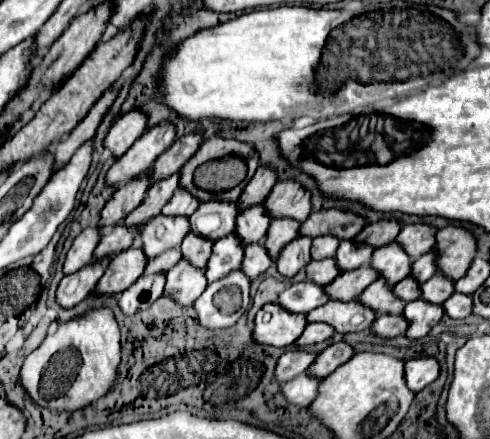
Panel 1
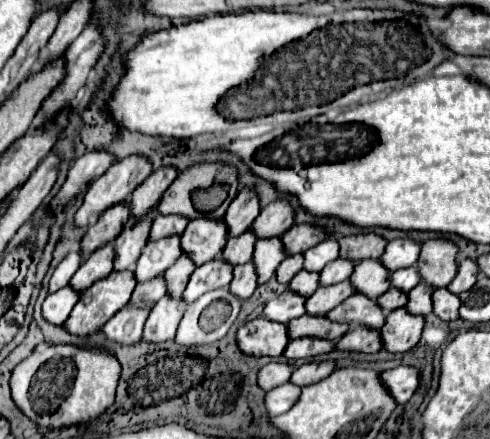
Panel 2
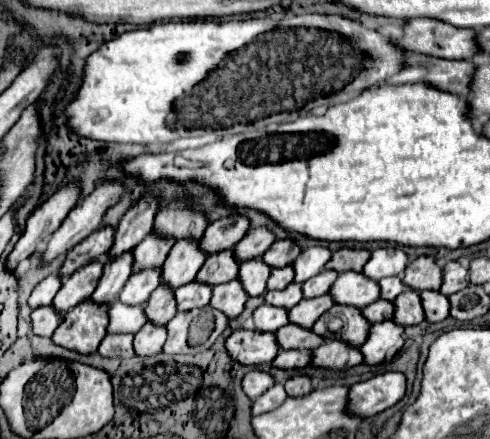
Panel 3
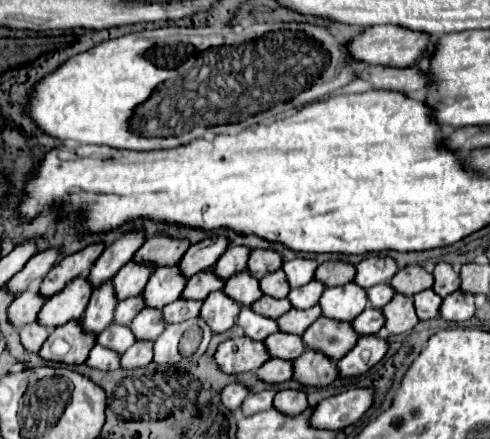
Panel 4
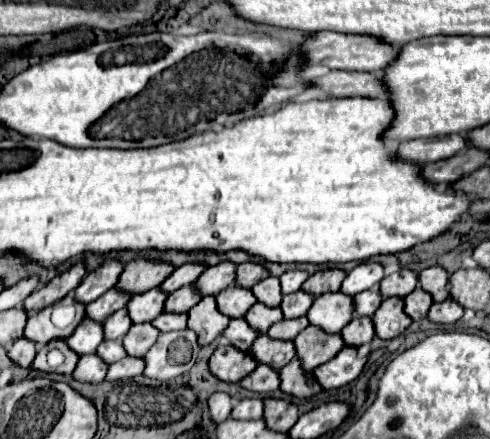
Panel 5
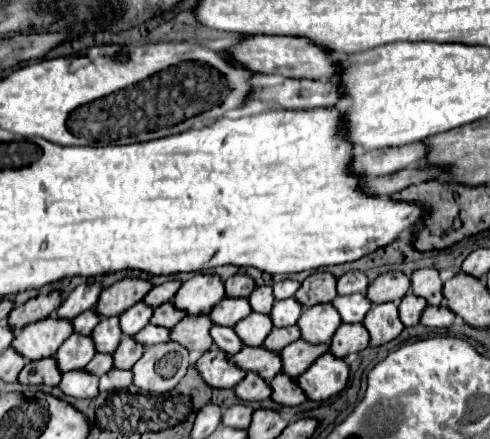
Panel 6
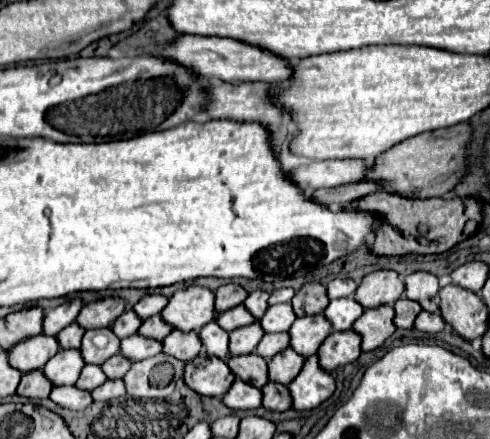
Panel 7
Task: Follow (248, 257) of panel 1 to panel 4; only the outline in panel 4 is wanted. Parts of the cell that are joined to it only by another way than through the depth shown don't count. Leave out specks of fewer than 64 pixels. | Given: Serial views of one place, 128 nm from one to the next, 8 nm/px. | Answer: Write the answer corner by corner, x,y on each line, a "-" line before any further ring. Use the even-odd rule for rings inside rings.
216,290
204,300
200,316
208,322
208,326
214,332
226,332
236,324
240,310
242,310
242,304
226,296
222,290

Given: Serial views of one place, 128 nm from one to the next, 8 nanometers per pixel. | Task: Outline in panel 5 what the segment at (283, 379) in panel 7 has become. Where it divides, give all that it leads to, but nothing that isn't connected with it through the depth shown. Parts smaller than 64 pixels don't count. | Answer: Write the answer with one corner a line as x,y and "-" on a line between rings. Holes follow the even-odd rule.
308,326
304,328
296,338
296,356
304,362
304,370
314,370
320,364
332,360
342,348
344,348
344,340
340,338
340,334
328,334
318,326

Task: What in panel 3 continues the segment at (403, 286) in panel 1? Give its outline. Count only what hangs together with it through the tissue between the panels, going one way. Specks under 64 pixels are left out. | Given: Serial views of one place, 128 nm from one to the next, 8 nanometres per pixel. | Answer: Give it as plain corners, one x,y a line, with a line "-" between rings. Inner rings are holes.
380,298
380,300
372,302
370,306
366,306
362,312
364,312
364,316
366,316
372,324
376,324
376,322
392,320
392,318
394,318
394,312
396,312
396,306
394,306
392,300

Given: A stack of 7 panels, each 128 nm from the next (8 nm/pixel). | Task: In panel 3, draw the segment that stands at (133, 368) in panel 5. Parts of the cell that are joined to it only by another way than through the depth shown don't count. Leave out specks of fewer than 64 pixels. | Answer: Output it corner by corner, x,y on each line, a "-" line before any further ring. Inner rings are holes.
146,322
134,338
134,352
138,356
154,356
162,350
166,336
168,336
168,330
164,324

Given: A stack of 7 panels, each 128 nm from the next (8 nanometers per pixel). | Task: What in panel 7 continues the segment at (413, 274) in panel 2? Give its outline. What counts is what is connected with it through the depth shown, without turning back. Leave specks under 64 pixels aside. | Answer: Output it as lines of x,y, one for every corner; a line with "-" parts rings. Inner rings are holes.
338,298
328,304
324,316
332,322
334,330
344,332
352,328
352,324
358,320
358,316
362,316
362,312
364,308
354,298

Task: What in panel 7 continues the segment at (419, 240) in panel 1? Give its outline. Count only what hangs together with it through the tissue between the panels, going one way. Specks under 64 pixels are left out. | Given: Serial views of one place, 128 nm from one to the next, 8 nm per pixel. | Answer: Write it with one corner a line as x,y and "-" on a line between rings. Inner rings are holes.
336,278
332,282
328,282
328,296
330,298
346,298
346,296
354,296
358,284
352,278

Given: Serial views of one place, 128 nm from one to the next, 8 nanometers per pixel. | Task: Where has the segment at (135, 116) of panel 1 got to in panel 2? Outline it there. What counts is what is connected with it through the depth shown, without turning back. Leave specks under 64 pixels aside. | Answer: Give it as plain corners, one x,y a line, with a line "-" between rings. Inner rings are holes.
96,150
96,152
88,152
82,158
78,158
74,162
74,166
68,172
68,180
64,182
62,190
58,192
54,204
56,206
66,206
68,202
74,200
76,194
80,194
82,186
86,182
90,182
92,178
100,176
104,170
108,170
114,164
116,156
108,150

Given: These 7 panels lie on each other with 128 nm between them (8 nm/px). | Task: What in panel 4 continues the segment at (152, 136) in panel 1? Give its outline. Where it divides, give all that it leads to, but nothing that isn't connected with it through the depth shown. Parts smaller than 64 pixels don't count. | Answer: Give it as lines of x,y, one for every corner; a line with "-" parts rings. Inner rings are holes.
48,248
44,252
38,252
36,256
32,256
26,266
8,282
8,290
14,294
20,294
28,288
28,284
32,284
34,280
40,280
48,274
48,270
58,262
60,258
60,248

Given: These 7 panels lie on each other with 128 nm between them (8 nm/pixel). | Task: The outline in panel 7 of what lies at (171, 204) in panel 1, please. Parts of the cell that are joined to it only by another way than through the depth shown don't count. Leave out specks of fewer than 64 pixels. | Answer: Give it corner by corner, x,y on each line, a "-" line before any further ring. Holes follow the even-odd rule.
72,322
70,326
66,326
64,330
58,332
60,348
80,348
82,336
84,336
84,328
80,328
80,324

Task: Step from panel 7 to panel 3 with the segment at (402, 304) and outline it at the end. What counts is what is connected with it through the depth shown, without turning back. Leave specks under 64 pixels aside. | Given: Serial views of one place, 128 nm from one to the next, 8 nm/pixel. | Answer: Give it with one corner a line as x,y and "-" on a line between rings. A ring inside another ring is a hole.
424,290
422,294
422,304
424,304
424,314
428,322
442,322
450,316
450,300
442,292
436,290

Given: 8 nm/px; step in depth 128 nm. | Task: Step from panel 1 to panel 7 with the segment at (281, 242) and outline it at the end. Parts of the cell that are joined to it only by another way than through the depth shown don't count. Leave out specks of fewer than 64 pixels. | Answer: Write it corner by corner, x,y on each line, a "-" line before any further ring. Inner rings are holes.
238,304
238,306
230,308
230,310
224,310
224,312
218,312
218,314
216,314
218,326
224,328
226,332
232,332
232,330
236,330
236,328
240,328
240,326
246,326
246,324
250,324
252,320
254,320
254,316
246,310
244,304

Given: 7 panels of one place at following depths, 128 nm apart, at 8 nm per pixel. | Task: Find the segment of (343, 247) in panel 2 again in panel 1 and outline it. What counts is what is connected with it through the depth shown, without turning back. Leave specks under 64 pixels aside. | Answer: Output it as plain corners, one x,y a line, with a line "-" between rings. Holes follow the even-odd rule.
384,218
384,220
378,220
374,224
368,224
358,236
356,240
358,242
368,242
372,244
374,248
380,248
384,244
390,244
396,240
396,236
400,234
402,230
402,222
398,218

